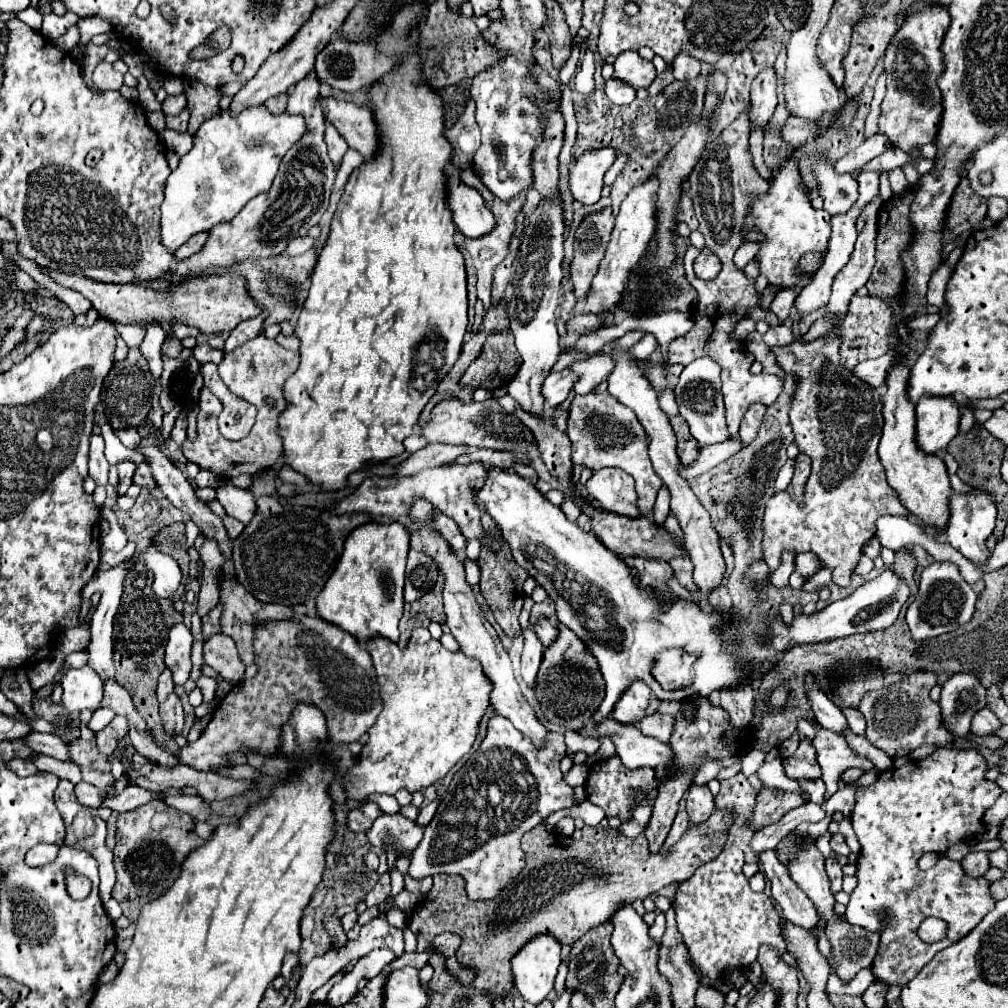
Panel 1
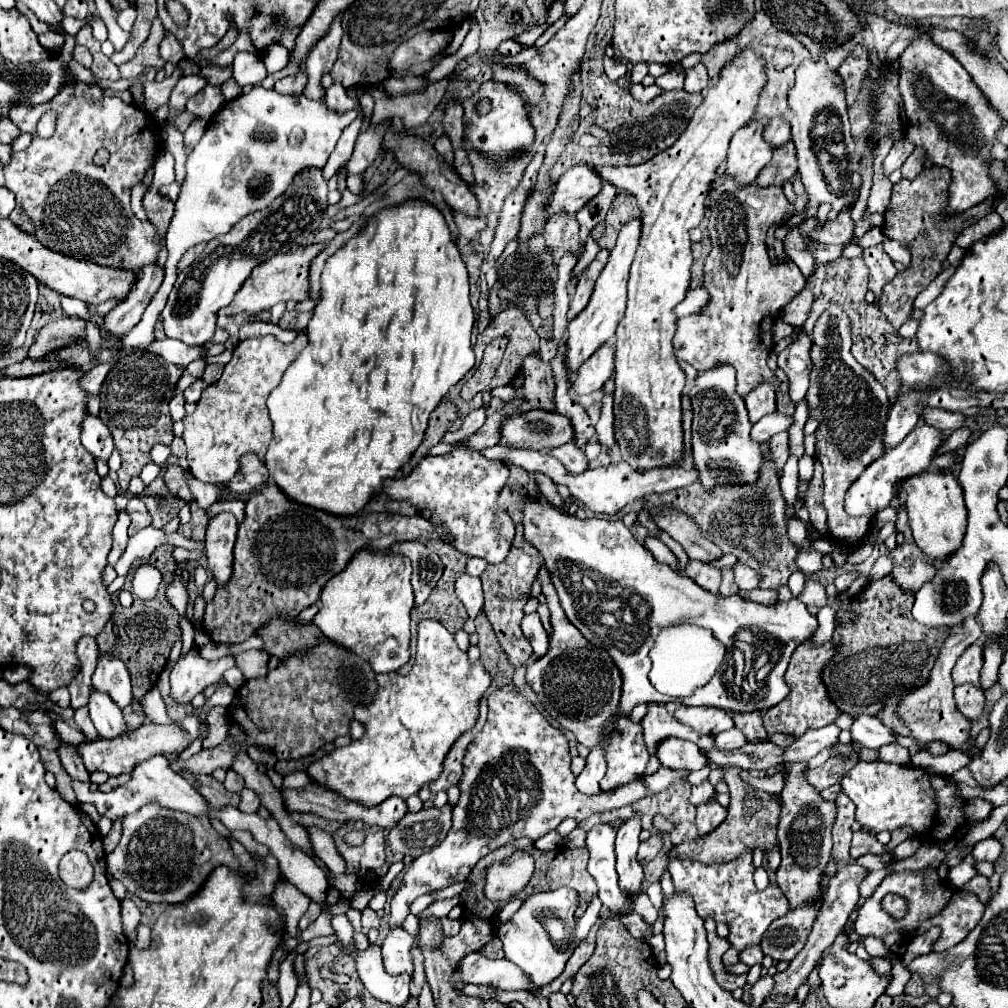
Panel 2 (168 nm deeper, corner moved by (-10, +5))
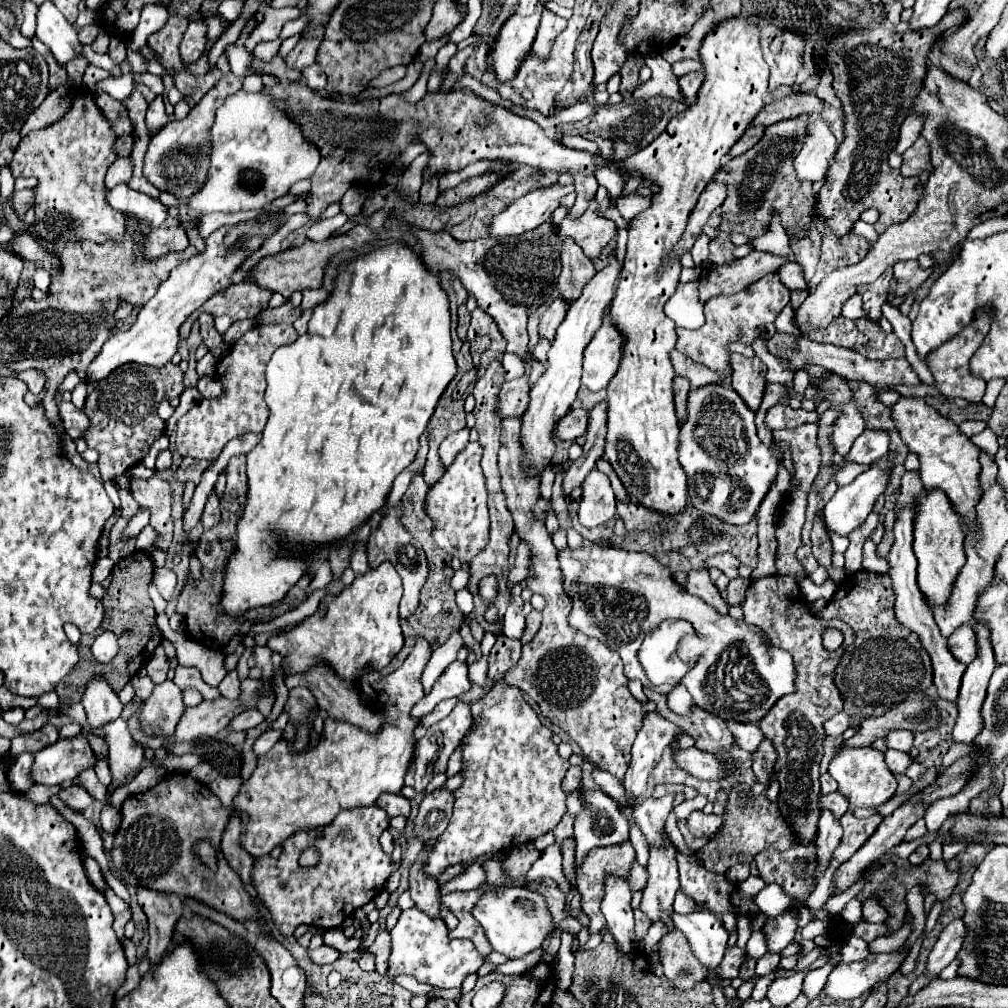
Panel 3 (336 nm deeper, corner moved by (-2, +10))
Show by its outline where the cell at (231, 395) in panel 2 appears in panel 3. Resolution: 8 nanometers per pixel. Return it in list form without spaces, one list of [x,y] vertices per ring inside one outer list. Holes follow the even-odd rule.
[[[260,325],[244,333],[232,347],[226,357],[222,357],[216,365],[216,375],[222,383],[222,395],[214,399],[202,399],[196,403],[186,415],[178,419],[176,425],[176,451],[182,457],[194,457],[204,461],[216,461],[220,451],[230,439],[236,439],[246,433],[262,433],[268,407],[264,403],[266,377],[264,369],[272,357],[272,353],[292,343],[298,337],[292,325]]]

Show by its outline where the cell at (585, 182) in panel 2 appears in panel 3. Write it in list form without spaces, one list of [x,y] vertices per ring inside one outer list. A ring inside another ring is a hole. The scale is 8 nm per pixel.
[[[554,183],[550,187],[532,189],[524,197],[516,199],[506,211],[498,213],[490,223],[492,235],[520,235],[524,231],[536,229],[544,221],[548,221],[554,209],[560,205],[560,199],[574,191],[574,185]]]

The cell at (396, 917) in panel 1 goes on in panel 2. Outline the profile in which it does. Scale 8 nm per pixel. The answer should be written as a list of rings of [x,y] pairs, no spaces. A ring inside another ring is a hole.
[[[454,896],[454,898],[450,898],[450,900],[436,900],[430,908],[425,909],[417,918],[421,920],[422,918],[427,918],[428,916],[438,916],[438,918],[442,918],[442,916],[446,916],[454,906],[458,906],[460,904],[460,896]]]

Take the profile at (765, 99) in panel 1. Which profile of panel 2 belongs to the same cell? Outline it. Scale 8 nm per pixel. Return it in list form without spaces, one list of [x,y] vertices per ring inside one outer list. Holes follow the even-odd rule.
[[[754,120],[746,128],[738,130],[730,142],[724,172],[734,180],[738,188],[752,184],[758,172],[764,168],[764,164],[772,158],[774,148],[764,144],[762,132],[764,124]]]

